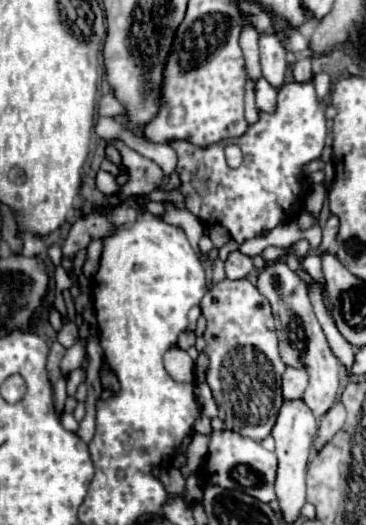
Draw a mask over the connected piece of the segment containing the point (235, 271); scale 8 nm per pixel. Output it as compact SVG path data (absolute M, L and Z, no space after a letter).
M233 251L225 261L225 275L229 279L243 279L249 271L249 257L241 255L239 251Z

